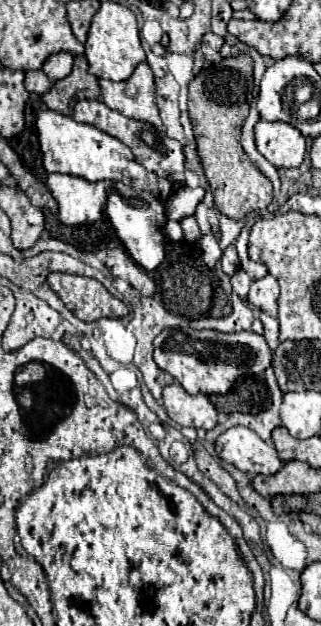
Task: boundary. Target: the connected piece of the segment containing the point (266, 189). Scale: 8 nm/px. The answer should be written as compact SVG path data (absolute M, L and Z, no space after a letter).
M238 55L210 63L190 81L188 91L188 113L216 209L238 221L248 213L264 211L272 201L272 183L252 165L240 147L240 129L252 101L252 59L248 55Z

